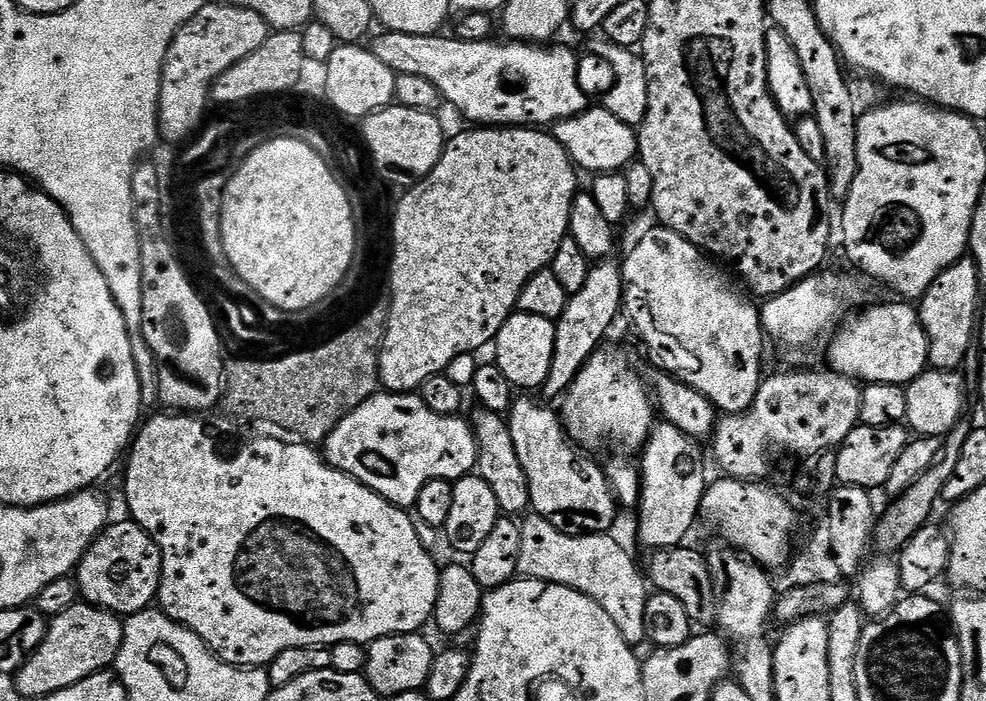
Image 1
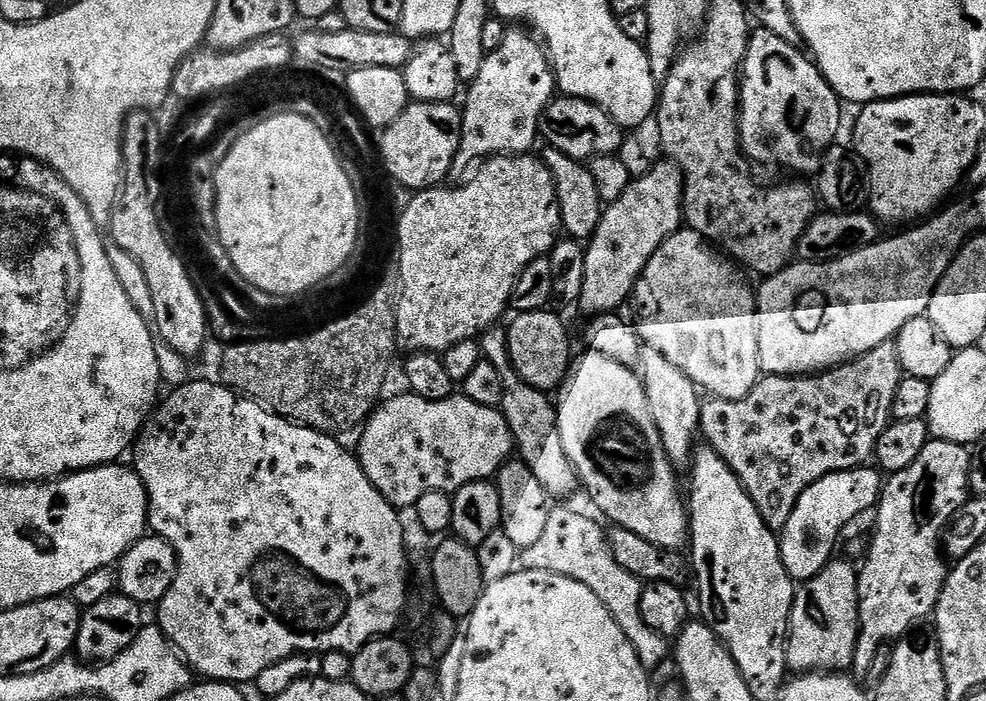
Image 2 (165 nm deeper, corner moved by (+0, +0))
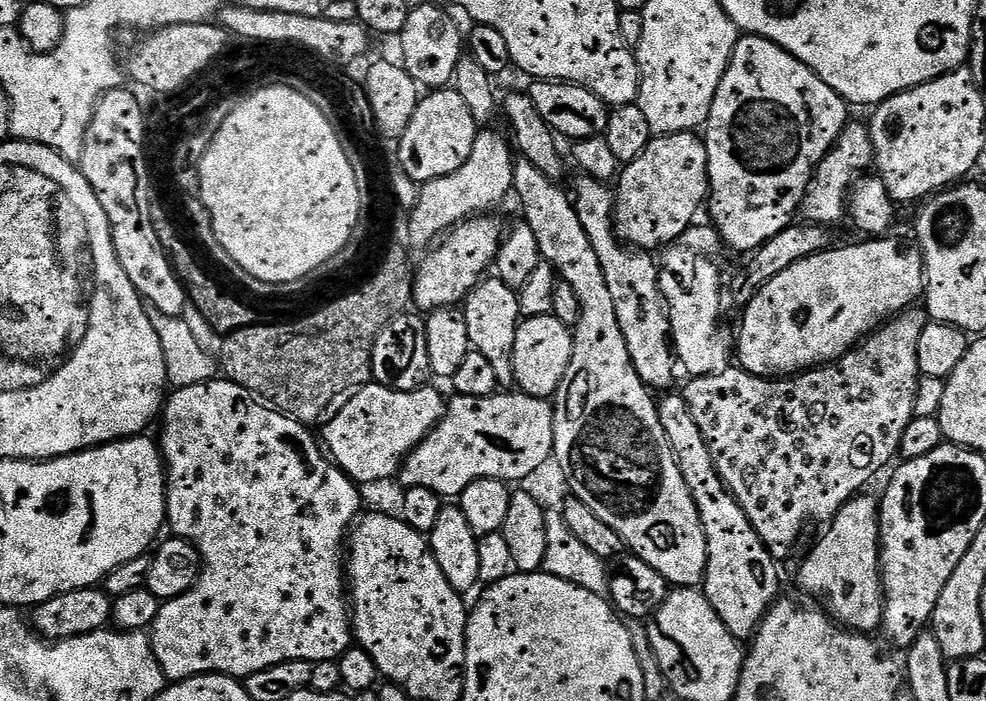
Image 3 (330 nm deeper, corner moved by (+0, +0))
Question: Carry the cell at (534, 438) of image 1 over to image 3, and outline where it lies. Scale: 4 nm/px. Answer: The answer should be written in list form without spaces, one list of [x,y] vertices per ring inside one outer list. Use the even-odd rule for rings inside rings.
[[[481,279],[480,283],[472,289],[468,299],[463,301],[462,315],[468,326],[468,333],[472,335],[472,348],[486,354],[486,358],[494,362],[494,370],[498,370],[500,380],[508,382],[513,379],[512,351],[522,319],[520,297],[517,289],[511,288],[503,280],[488,279]]]

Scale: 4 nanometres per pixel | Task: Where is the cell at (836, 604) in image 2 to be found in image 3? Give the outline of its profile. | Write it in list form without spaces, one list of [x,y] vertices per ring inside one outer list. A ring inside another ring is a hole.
[[[860,494],[855,498],[848,501],[848,503],[842,505],[840,508],[840,513],[832,517],[830,523],[827,525],[828,533],[817,542],[816,546],[813,548],[812,553],[808,556],[808,561],[800,568],[800,584],[809,592],[812,596],[817,596],[820,600],[825,600],[828,605],[826,605],[827,611],[831,613],[833,617],[845,629],[855,630],[860,634],[872,634],[875,633],[875,628],[879,629],[881,627],[882,621],[884,619],[884,606],[886,603],[886,589],[884,586],[884,581],[882,579],[882,512],[878,507],[878,500],[869,494]]]

